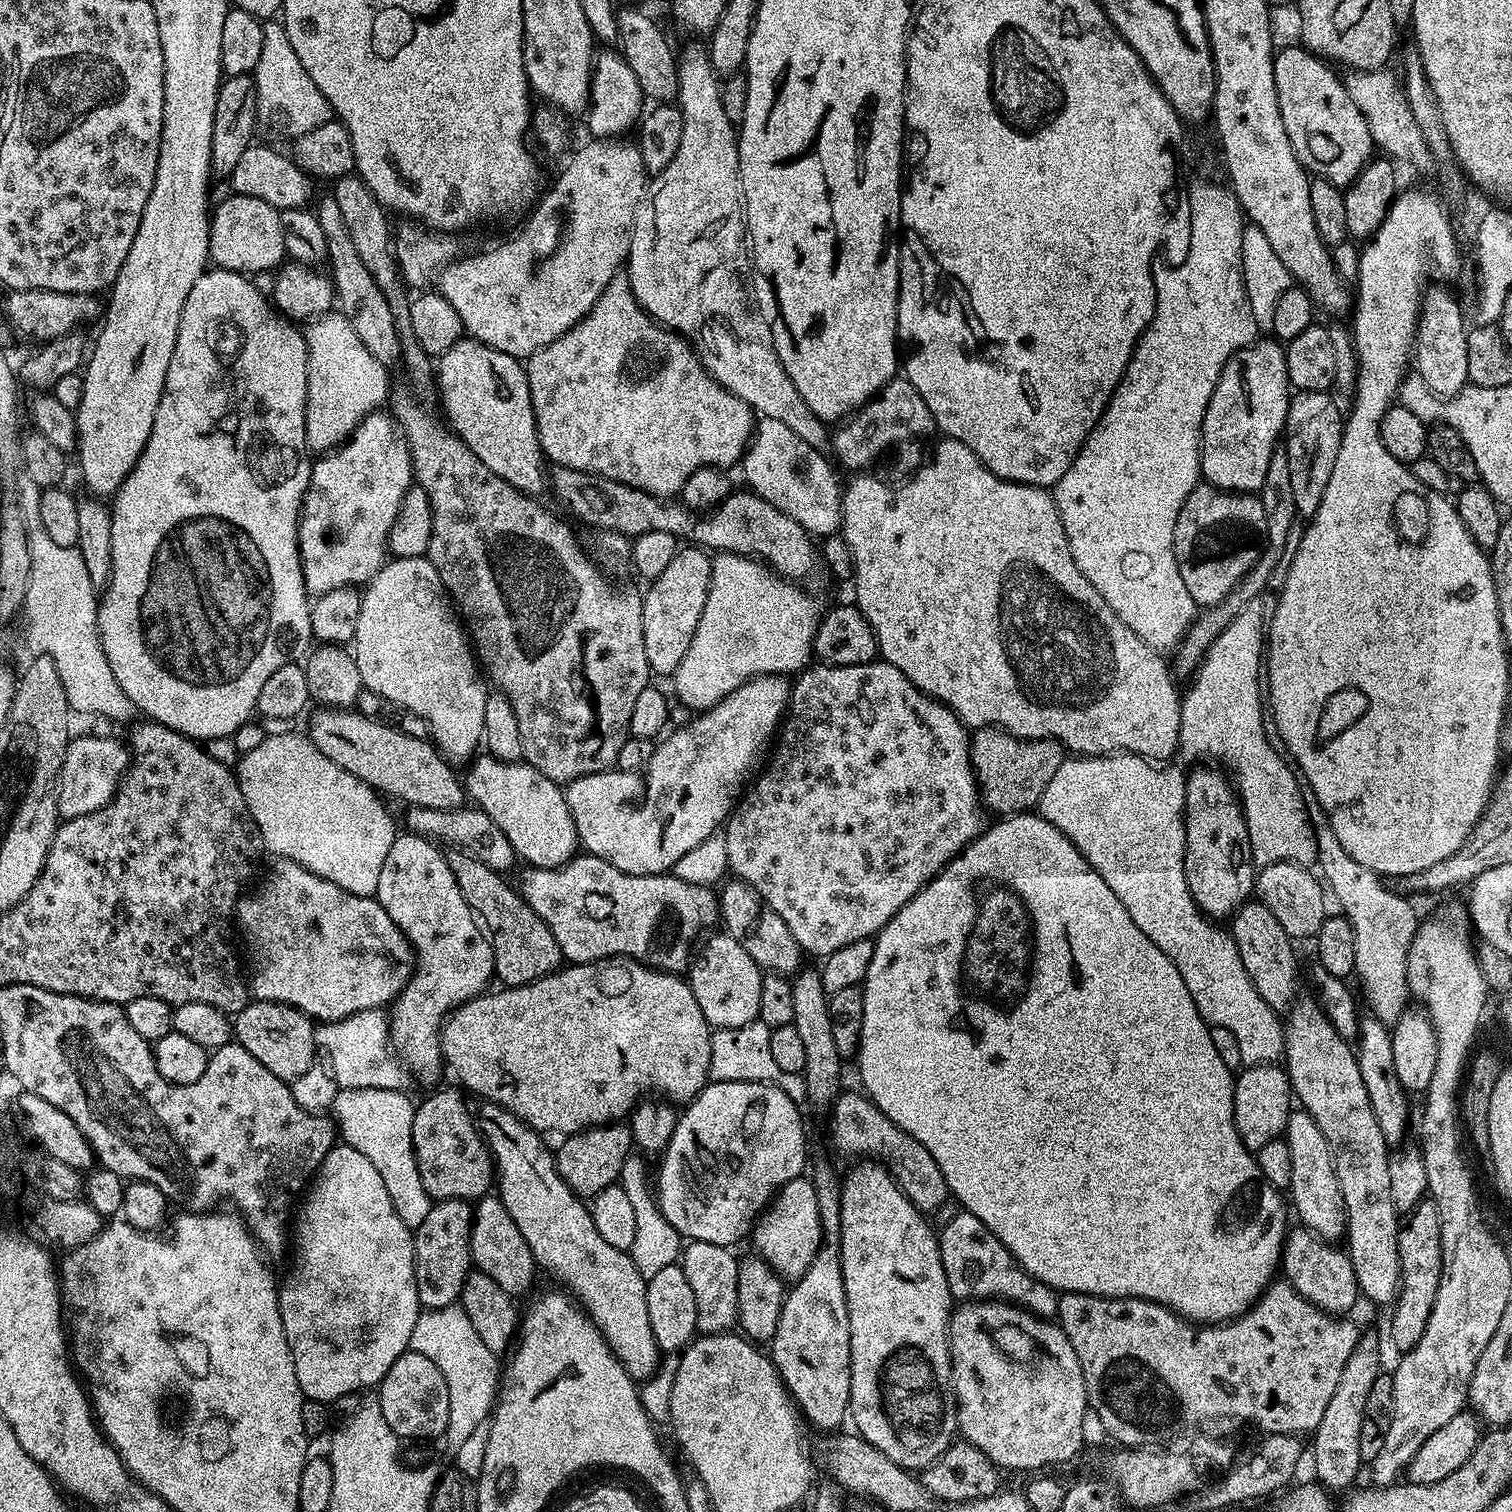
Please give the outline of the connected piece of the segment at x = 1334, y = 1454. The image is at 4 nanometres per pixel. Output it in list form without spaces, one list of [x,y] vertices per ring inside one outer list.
[[[1372,1330],[1361,1333],[1359,1342],[1356,1343],[1349,1361],[1346,1362],[1345,1369],[1342,1370],[1337,1389],[1334,1390],[1334,1397],[1330,1398],[1330,1403],[1326,1406],[1326,1413],[1312,1434],[1317,1481],[1332,1492],[1349,1489],[1364,1462],[1359,1449],[1359,1435],[1362,1432],[1367,1395],[1370,1394],[1376,1377],[1382,1374],[1380,1344],[1377,1336],[1368,1331]]]

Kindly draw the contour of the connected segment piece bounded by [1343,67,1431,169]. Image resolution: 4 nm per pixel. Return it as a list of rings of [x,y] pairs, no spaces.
[[[1387,67],[1375,68],[1372,72],[1349,71],[1343,77],[1350,98],[1354,98],[1354,106],[1362,110],[1362,118],[1366,118],[1366,126],[1370,126],[1373,145],[1380,148],[1381,153],[1387,154],[1393,161],[1405,160],[1416,168],[1427,169],[1431,165],[1430,152],[1423,141],[1422,131],[1414,122],[1408,100],[1402,89],[1401,81]]]

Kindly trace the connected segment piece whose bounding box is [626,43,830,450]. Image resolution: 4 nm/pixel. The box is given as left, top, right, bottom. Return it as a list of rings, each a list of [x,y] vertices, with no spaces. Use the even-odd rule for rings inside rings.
[[[703,43],[690,45],[684,53],[681,51],[678,60],[679,64],[676,69],[678,90],[676,95],[678,97],[678,107],[682,114],[682,142],[678,145],[678,154],[674,154],[674,162],[670,162],[670,166],[666,166],[666,170],[662,170],[657,176],[651,177],[647,181],[644,196],[640,199],[640,204],[636,208],[636,221],[632,223],[630,250],[626,261],[628,284],[632,287],[634,298],[643,306],[644,311],[657,324],[667,328],[669,332],[675,332],[676,335],[684,337],[692,345],[696,356],[700,359],[700,363],[703,364],[709,376],[713,380],[717,380],[723,388],[730,390],[730,394],[742,398],[742,402],[746,402],[757,417],[774,418],[774,422],[782,422],[789,430],[794,430],[794,434],[798,434],[798,438],[802,438],[802,442],[821,450],[827,449],[830,444],[829,425],[825,421],[819,420],[814,414],[814,410],[810,410],[810,406],[806,406],[806,402],[802,402],[802,394],[798,394],[798,390],[794,390],[794,382],[790,382],[790,378],[776,353],[774,338],[772,337],[772,324],[769,321],[764,321],[763,314],[756,309],[756,304],[752,301],[752,288],[748,285],[750,252],[746,247],[744,202],[740,195],[740,145],[737,129],[730,122],[730,118],[726,118],[726,110],[722,110],[721,77],[712,69],[707,47]]]

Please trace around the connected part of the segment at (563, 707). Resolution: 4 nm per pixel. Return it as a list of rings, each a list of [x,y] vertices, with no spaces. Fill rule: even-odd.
[[[400,388],[391,393],[390,396],[390,415],[393,420],[396,421],[401,432],[404,433],[404,441],[408,443],[408,449],[410,450],[410,458],[412,459],[412,475],[415,483],[422,490],[426,490],[426,494],[430,498],[430,506],[432,507],[432,533],[430,534],[430,546],[428,547],[427,558],[434,566],[434,570],[438,570],[438,578],[442,578],[444,588],[448,591],[449,597],[458,609],[458,615],[466,629],[467,635],[470,637],[470,643],[474,649],[474,655],[481,667],[486,670],[486,676],[489,681],[492,680],[496,683],[495,687],[500,691],[502,695],[510,702],[510,706],[514,706],[514,718],[518,718],[518,734],[522,734],[522,750],[524,751],[524,760],[531,764],[533,768],[539,770],[542,774],[546,774],[546,778],[550,778],[555,784],[566,786],[571,780],[577,780],[583,776],[589,776],[590,774],[598,774],[599,772],[607,772],[615,765],[618,758],[618,750],[622,750],[622,742],[627,740],[630,733],[628,731],[628,723],[630,722],[630,714],[634,711],[634,701],[638,699],[638,694],[642,694],[642,690],[649,687],[650,669],[646,662],[646,650],[644,649],[644,643],[642,642],[642,596],[638,591],[636,592],[615,592],[614,589],[608,585],[608,580],[599,572],[598,569],[592,565],[592,560],[586,553],[580,549],[580,544],[576,541],[576,536],[559,520],[556,516],[551,516],[546,509],[539,503],[539,499],[526,496],[520,492],[514,486],[510,486],[510,482],[506,482],[506,478],[498,478],[498,474],[494,474],[494,470],[490,470],[490,466],[486,466],[482,462],[482,458],[478,458],[478,454],[474,454],[474,450],[470,450],[460,441],[459,436],[452,431],[451,428],[440,424],[432,417],[432,412],[423,404],[422,401],[416,397],[416,392],[412,388]]]

